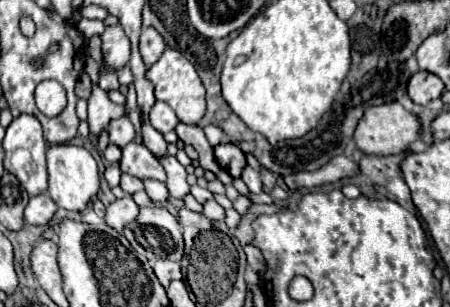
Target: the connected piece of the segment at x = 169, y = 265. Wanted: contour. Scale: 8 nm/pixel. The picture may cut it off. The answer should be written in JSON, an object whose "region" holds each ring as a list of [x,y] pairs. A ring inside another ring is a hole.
{"region":[[[158,260],[154,262],[154,272],[160,280],[160,284],[164,288],[168,288],[168,284],[172,280],[182,280],[182,272],[180,272],[180,264],[178,262],[170,262],[170,260]]]}

